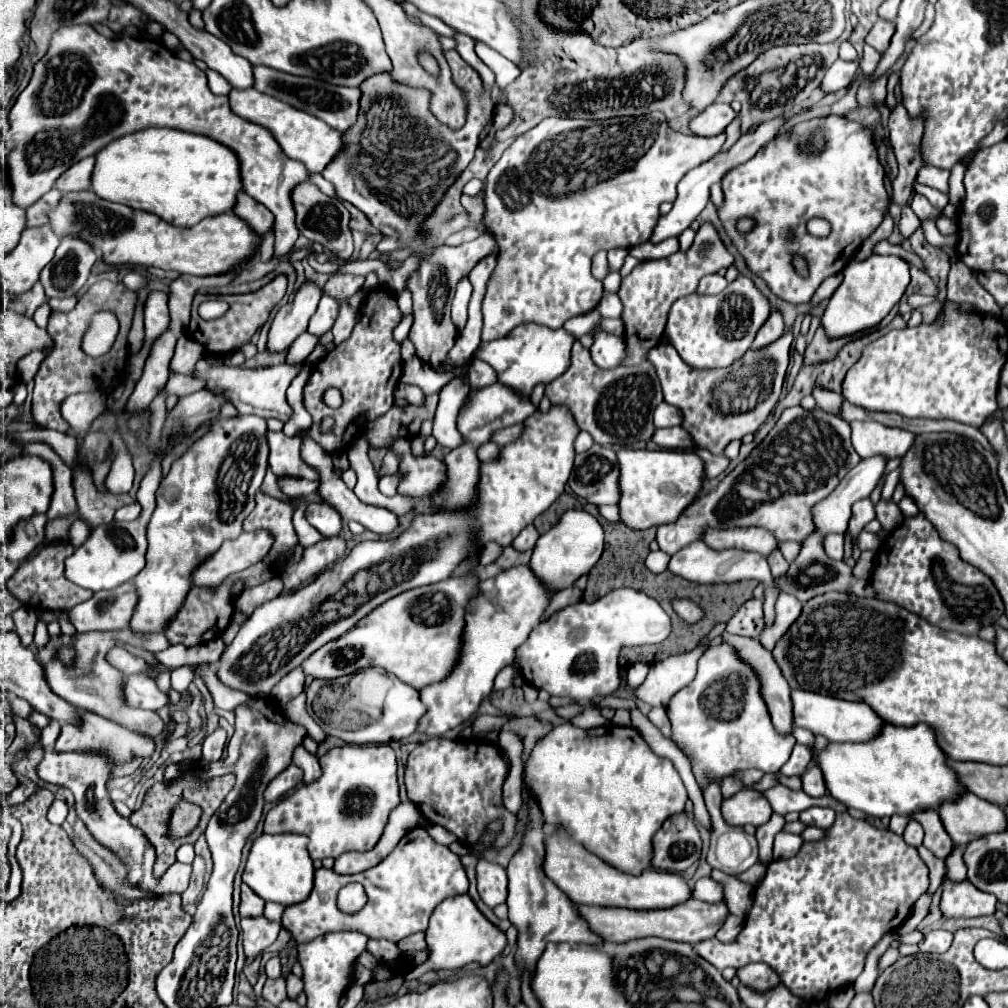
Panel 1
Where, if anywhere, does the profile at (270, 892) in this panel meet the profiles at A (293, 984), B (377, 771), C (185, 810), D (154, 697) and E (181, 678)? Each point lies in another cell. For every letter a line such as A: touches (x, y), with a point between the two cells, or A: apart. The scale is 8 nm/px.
A: apart
B: touches (294, 833)
C: apart
D: apart
E: apart

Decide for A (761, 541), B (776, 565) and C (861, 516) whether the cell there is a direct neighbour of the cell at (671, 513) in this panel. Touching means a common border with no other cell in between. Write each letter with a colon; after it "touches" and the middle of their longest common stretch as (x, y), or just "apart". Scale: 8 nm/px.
A: apart
B: apart
C: apart

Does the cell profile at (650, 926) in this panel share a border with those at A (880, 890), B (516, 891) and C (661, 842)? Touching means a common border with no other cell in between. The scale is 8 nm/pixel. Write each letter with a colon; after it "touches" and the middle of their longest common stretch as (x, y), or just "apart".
A: touches (703, 940)
B: touches (588, 924)
C: apart

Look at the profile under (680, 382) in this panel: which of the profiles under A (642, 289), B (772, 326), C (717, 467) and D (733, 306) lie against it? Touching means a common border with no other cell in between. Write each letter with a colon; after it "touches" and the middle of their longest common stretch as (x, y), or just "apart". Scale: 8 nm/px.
A: touches (651, 349)
B: touches (770, 342)
C: touches (710, 450)
D: touches (702, 368)

